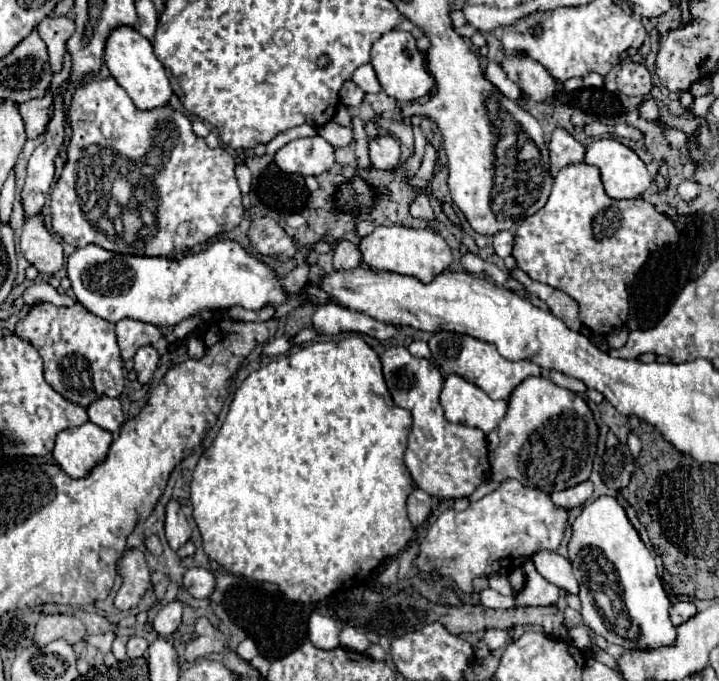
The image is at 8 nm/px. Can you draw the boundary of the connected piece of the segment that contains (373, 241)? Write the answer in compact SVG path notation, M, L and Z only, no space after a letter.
M377 227L371 235L363 237L359 243L363 261L377 271L393 271L401 275L411 275L421 281L431 281L453 261L451 249L445 239L431 229L411 229L411 227Z

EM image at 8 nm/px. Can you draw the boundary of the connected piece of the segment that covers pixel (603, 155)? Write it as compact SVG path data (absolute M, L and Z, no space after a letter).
M601 137L601 139L595 139L591 145L587 145L585 163L599 167L605 191L613 199L635 199L639 195L643 195L649 189L649 185L653 183L645 163L641 161L641 157L631 147L619 143L613 137Z

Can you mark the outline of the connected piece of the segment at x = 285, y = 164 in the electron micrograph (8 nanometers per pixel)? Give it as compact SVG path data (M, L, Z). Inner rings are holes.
M303 137L289 141L275 153L275 163L283 173L321 175L335 163L335 149L321 137Z

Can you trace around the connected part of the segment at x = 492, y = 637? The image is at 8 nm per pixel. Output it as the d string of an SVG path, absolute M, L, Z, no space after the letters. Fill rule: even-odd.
M487 629L485 635L483 635L483 643L485 643L491 651L503 649L503 647L509 643L509 633L503 631L503 629Z

